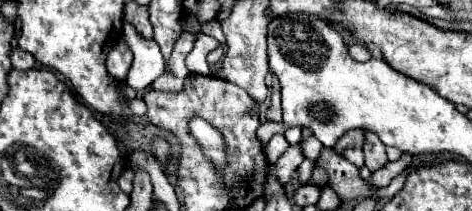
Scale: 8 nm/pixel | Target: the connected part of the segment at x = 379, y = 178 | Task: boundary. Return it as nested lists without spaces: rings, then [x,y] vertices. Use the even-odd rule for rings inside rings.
[[[403,155],[399,161],[395,161],[395,163],[387,163],[383,169],[371,173],[371,177],[369,177],[367,183],[373,185],[373,187],[385,187],[385,185],[391,183],[391,179],[393,179],[395,175],[403,173],[403,169],[407,169],[409,163],[411,163],[411,159],[409,159],[407,155]]]

